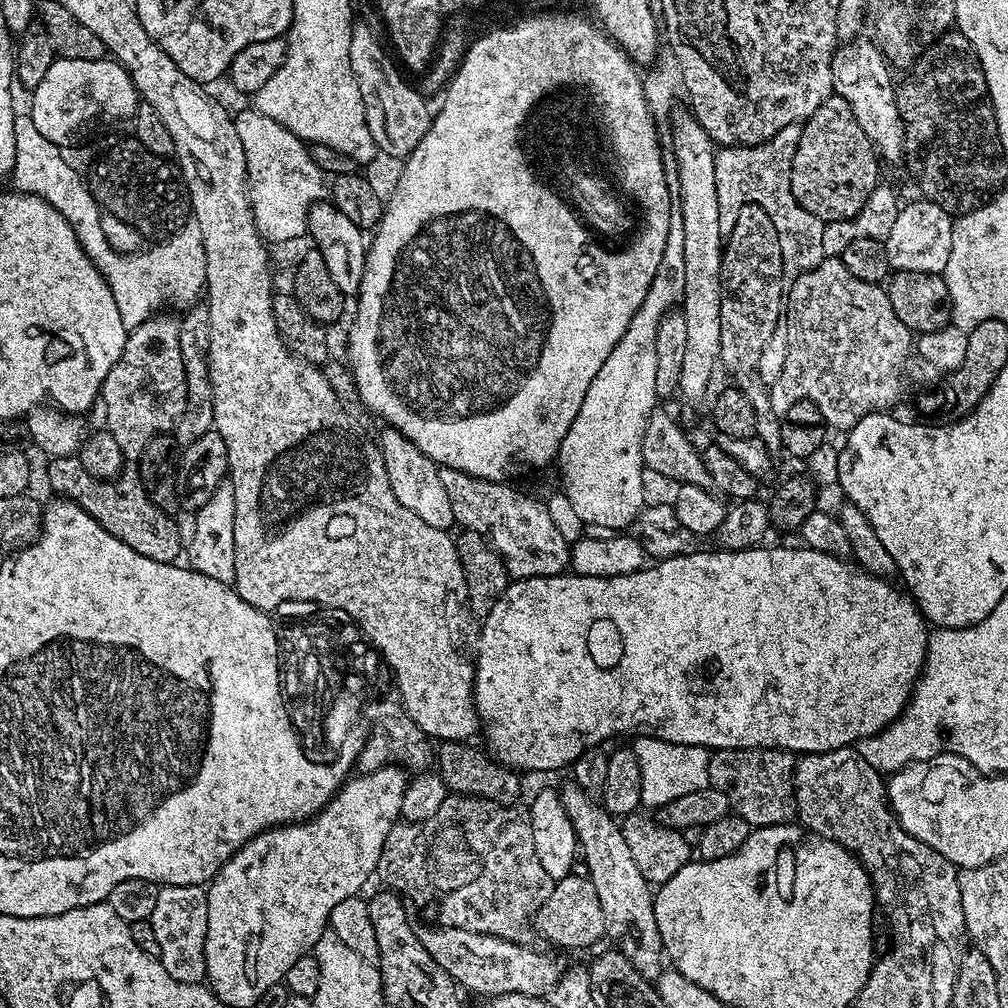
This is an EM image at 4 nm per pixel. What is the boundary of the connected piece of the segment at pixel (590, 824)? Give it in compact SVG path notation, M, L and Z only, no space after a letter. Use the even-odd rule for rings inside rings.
M568 782L565 788L559 789L560 801L574 826L576 843L579 855L582 857L582 864L586 869L586 875L591 880L594 890L598 890L598 902L602 902L602 914L604 915L604 931L607 939L613 940L615 951L621 952L642 974L644 980L655 982L659 978L662 969L666 964L664 955L664 943L660 941L660 931L658 922L654 918L654 888L646 878L642 878L642 870L634 863L634 858L630 855L630 849L626 846L626 838L622 834L617 817L609 814L604 805L597 802L589 793L581 790L575 782Z

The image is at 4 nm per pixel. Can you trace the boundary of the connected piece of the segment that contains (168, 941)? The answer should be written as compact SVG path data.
M199 884L161 887L151 921L158 938L158 959L166 974L170 974L172 981L201 983L206 977L207 891Z

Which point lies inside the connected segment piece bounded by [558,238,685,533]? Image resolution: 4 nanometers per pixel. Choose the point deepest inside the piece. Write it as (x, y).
(601, 462)

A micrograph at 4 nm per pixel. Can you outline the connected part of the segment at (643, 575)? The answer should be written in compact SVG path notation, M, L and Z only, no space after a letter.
M757 546L738 550L737 552L692 552L689 556L677 554L668 560L661 560L651 566L645 566L640 571L628 573L618 577L586 577L577 574L561 574L558 576L531 576L525 580L513 579L508 589L494 602L494 610L490 610L488 616L483 617L482 627L478 632L478 647L474 652L476 661L476 681L472 687L472 697L476 703L476 712L480 715L482 725L482 736L488 739L487 751L491 753L500 763L508 765L513 770L525 772L556 772L559 768L567 769L579 756L586 751L595 749L603 740L611 736L649 736L666 742L674 742L682 746L702 746L709 750L718 748L778 748L793 754L807 754L810 752L829 752L835 748L846 748L855 745L856 741L867 736L876 736L887 728L893 720L897 720L904 706L912 695L912 689L916 687L920 673L924 671L924 659L928 649L929 625L924 616L916 606L916 601L903 587L892 585L891 579L876 576L873 572L865 571L855 563L839 556L831 556L822 550L814 550L807 546L800 548L768 548L769 546Z

